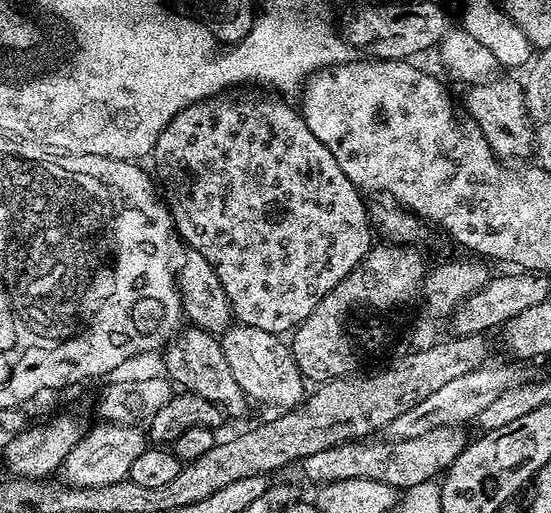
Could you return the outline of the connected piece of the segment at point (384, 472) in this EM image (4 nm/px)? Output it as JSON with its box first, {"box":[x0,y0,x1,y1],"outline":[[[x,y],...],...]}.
{"box":[299,426,467,492],"outline":[[[443,426],[417,437],[397,436],[394,442],[373,442],[377,440],[350,440],[340,442],[338,446],[315,452],[299,462],[301,474],[314,484],[337,480],[351,480],[353,477],[365,477],[367,480],[382,481],[398,492],[410,490],[415,484],[434,481],[463,452],[467,445],[464,429],[458,426]]]}

